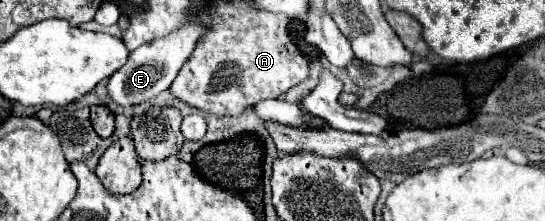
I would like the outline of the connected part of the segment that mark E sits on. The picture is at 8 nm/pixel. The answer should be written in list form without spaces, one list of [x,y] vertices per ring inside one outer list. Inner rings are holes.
[[[190,22],[182,30],[172,32],[164,38],[158,38],[158,40],[144,44],[144,46],[136,48],[134,52],[130,52],[128,62],[120,70],[116,70],[108,80],[108,86],[106,86],[108,98],[122,108],[130,108],[130,106],[148,102],[154,96],[158,96],[160,92],[168,90],[172,80],[176,78],[178,70],[182,68],[186,58],[192,54],[192,48],[194,48],[196,40],[202,36],[202,32],[204,32],[204,26]]]

